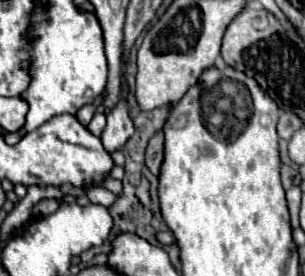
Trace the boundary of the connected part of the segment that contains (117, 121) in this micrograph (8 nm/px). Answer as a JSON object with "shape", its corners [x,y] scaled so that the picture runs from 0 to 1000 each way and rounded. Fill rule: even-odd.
{"shape":[[[400,355],[387,370],[387,384],[354,406],[354,449],[334,471],[328,507],[354,551],[380,551],[413,522],[413,507],[433,486],[439,486],[439,449],[426,428],[426,391],[420,391],[413,362]]]}

